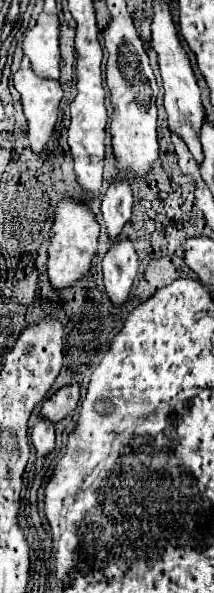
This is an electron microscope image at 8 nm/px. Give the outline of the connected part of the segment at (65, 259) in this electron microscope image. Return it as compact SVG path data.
M63 199L57 207L57 217L51 229L51 247L49 247L49 281L55 291L73 289L81 279L89 275L91 263L97 255L97 239L99 239L99 223L91 213L85 201Z

